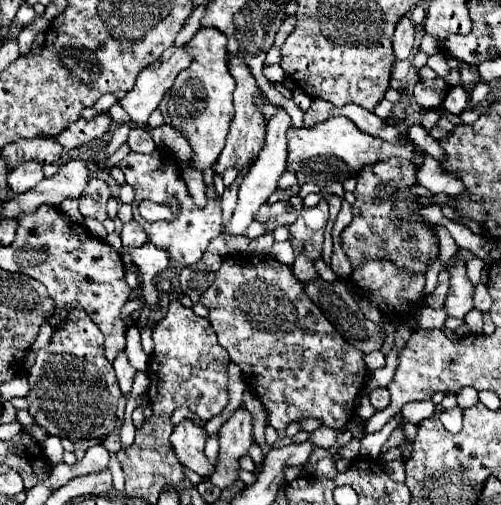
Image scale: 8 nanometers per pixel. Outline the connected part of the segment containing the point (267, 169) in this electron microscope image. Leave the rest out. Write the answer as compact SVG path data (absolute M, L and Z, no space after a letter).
M276 106L276 114L270 118L268 122L268 132L266 132L266 144L260 152L260 158L252 164L252 168L248 170L248 174L244 176L240 190L238 190L238 206L234 210L234 216L228 224L228 232L230 236L242 236L242 232L250 226L254 212L272 196L272 192L278 188L278 178L280 174L286 170L286 156L288 156L288 148L286 148L286 130L292 126L292 120L288 116L288 112L280 106Z

